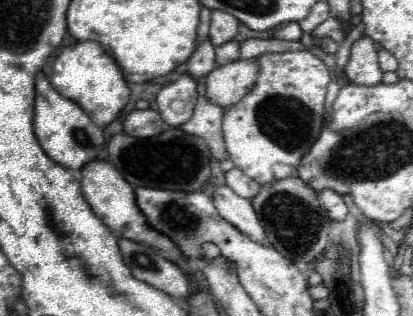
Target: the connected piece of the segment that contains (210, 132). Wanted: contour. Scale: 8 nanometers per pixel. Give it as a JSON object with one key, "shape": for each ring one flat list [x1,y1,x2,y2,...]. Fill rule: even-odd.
{"shape":[[204,77,198,79,198,103,194,107,194,115,180,129,190,135,202,137,208,143,212,157,222,161,226,157,226,147,224,147,224,139,222,139,224,109,220,105,214,105,208,101,204,81,206,81]]}

